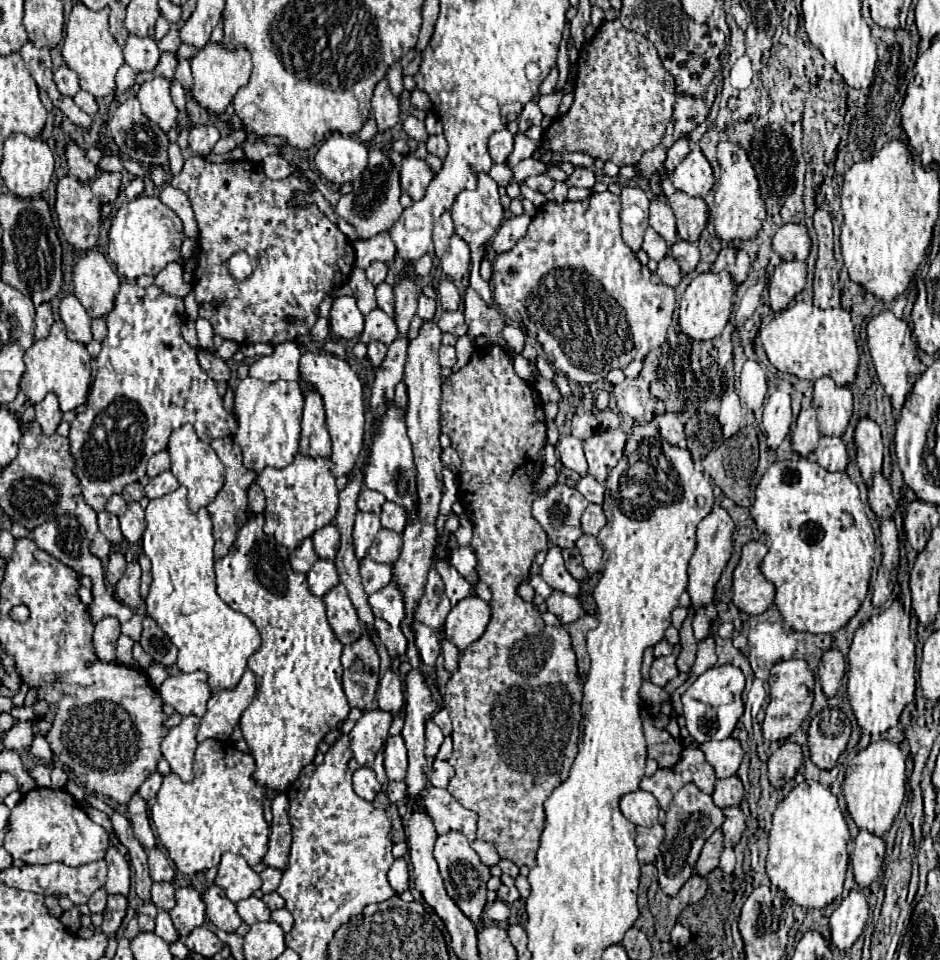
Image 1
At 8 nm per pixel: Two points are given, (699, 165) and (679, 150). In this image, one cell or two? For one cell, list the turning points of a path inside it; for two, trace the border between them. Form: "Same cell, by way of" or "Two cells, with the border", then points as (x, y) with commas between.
Two cells, with the border (670, 176), (672, 175), (673, 170), (675, 170), (675, 168), (687, 157), (687, 154), (689, 154), (690, 141)

